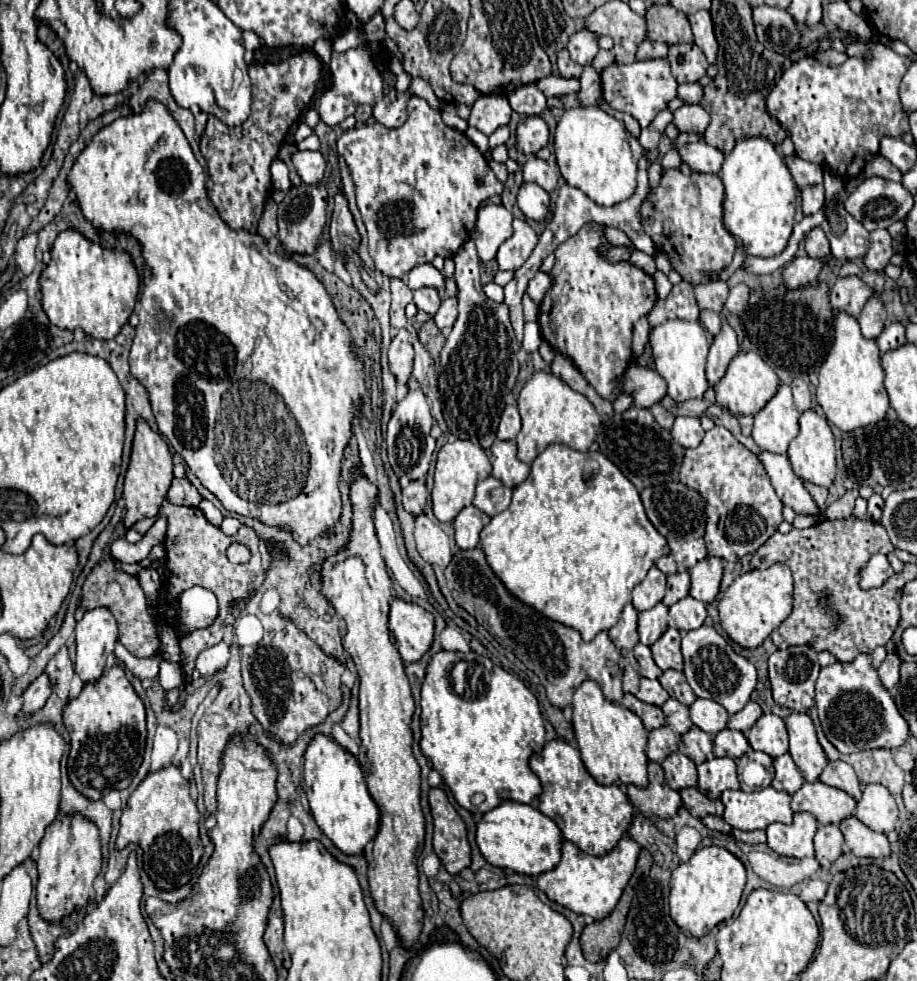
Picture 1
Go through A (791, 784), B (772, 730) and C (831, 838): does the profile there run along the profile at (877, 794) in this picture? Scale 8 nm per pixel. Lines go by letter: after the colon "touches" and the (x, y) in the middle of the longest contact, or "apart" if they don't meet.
A: apart
B: apart
C: apart

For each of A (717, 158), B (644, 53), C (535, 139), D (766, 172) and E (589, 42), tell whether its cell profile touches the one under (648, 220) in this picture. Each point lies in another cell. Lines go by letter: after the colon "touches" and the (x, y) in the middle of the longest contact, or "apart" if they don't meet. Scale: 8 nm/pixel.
A: touches (703, 172)
B: apart
C: apart
D: touches (722, 210)
E: apart

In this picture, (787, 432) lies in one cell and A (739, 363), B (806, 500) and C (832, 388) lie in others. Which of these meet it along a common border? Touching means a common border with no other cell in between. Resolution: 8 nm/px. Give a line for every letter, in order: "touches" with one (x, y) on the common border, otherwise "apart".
A: touches (769, 400)
B: touches (774, 453)
C: apart

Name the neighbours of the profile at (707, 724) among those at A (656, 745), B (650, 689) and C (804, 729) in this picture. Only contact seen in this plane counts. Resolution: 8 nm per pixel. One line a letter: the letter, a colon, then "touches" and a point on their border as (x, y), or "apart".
A: apart
B: apart
C: apart

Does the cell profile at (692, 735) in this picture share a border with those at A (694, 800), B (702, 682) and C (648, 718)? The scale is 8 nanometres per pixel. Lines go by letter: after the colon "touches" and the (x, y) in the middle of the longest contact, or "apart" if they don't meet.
A: apart
B: apart
C: apart

